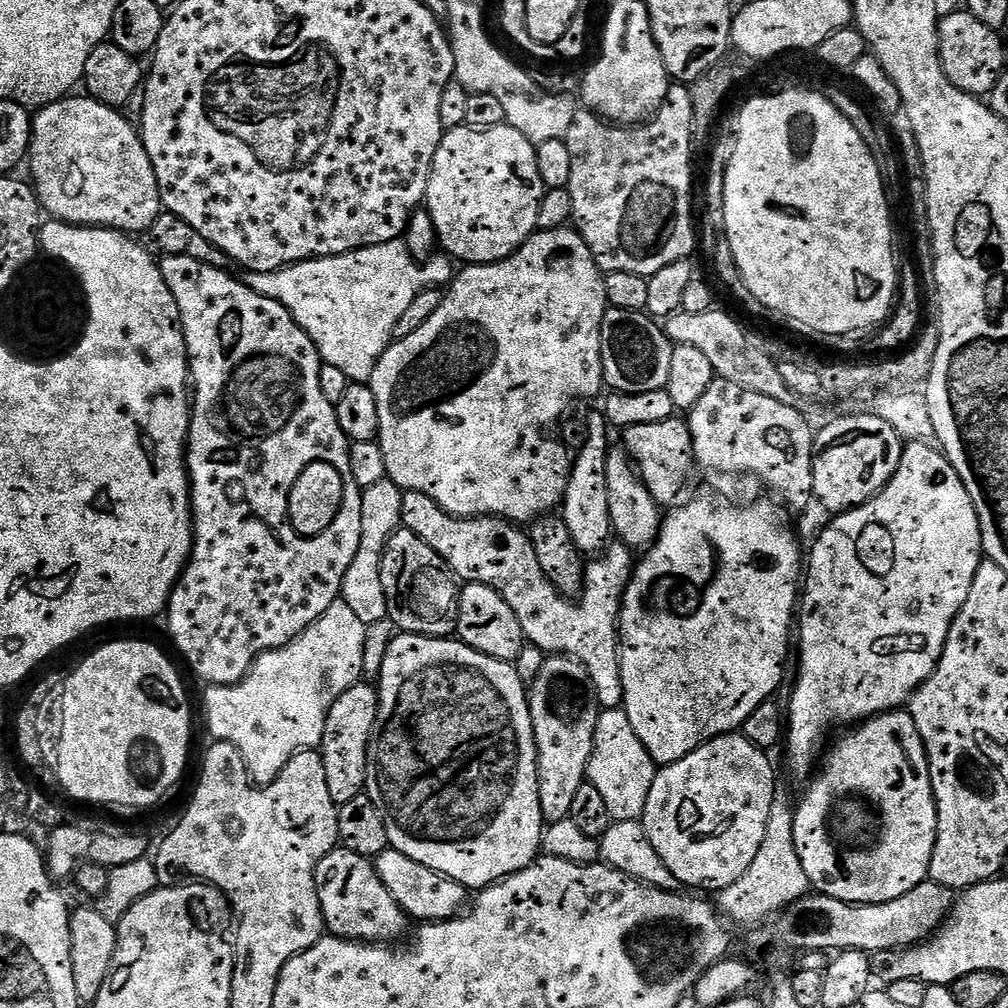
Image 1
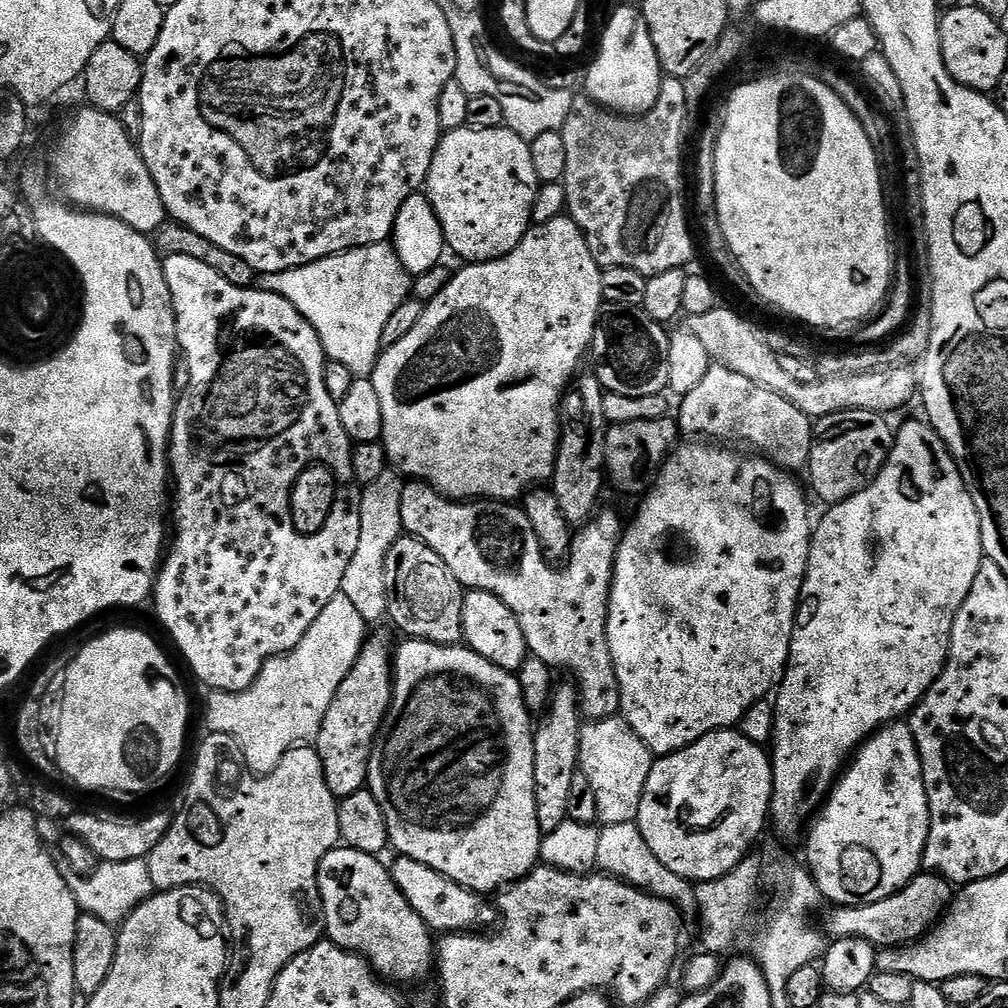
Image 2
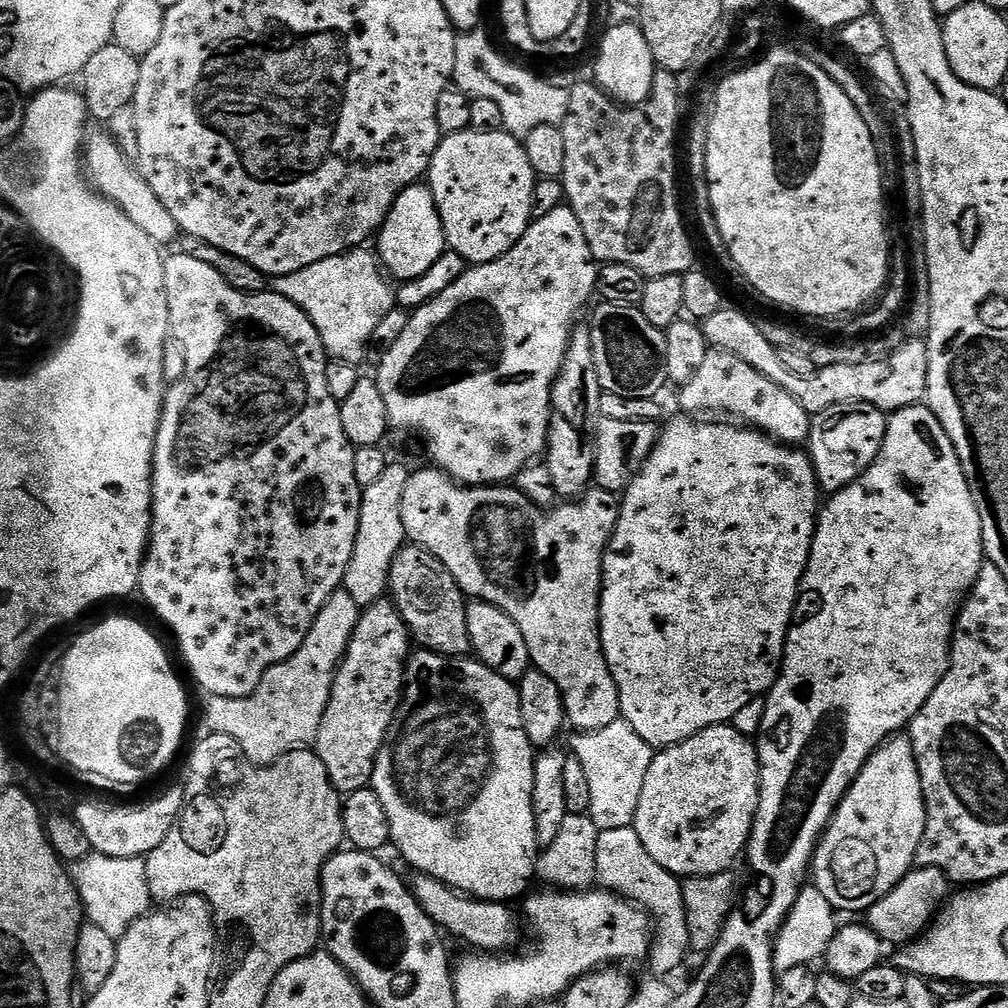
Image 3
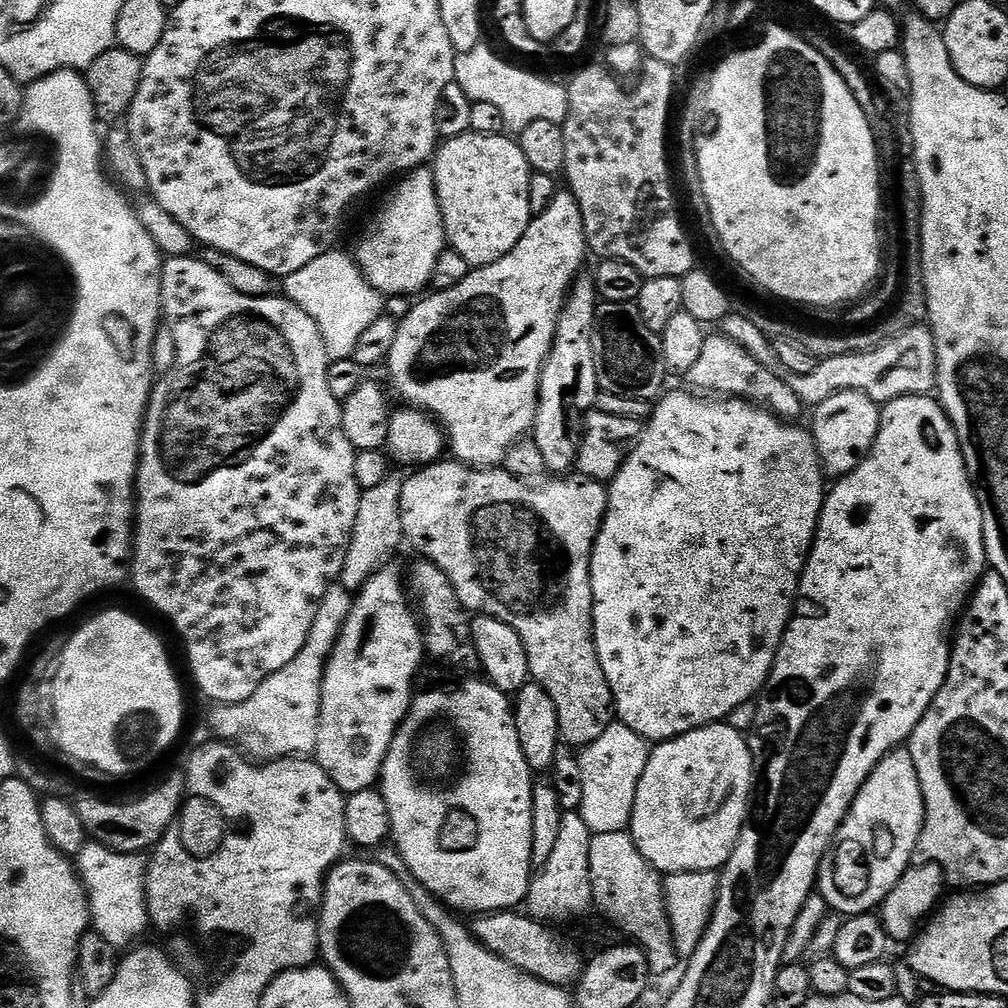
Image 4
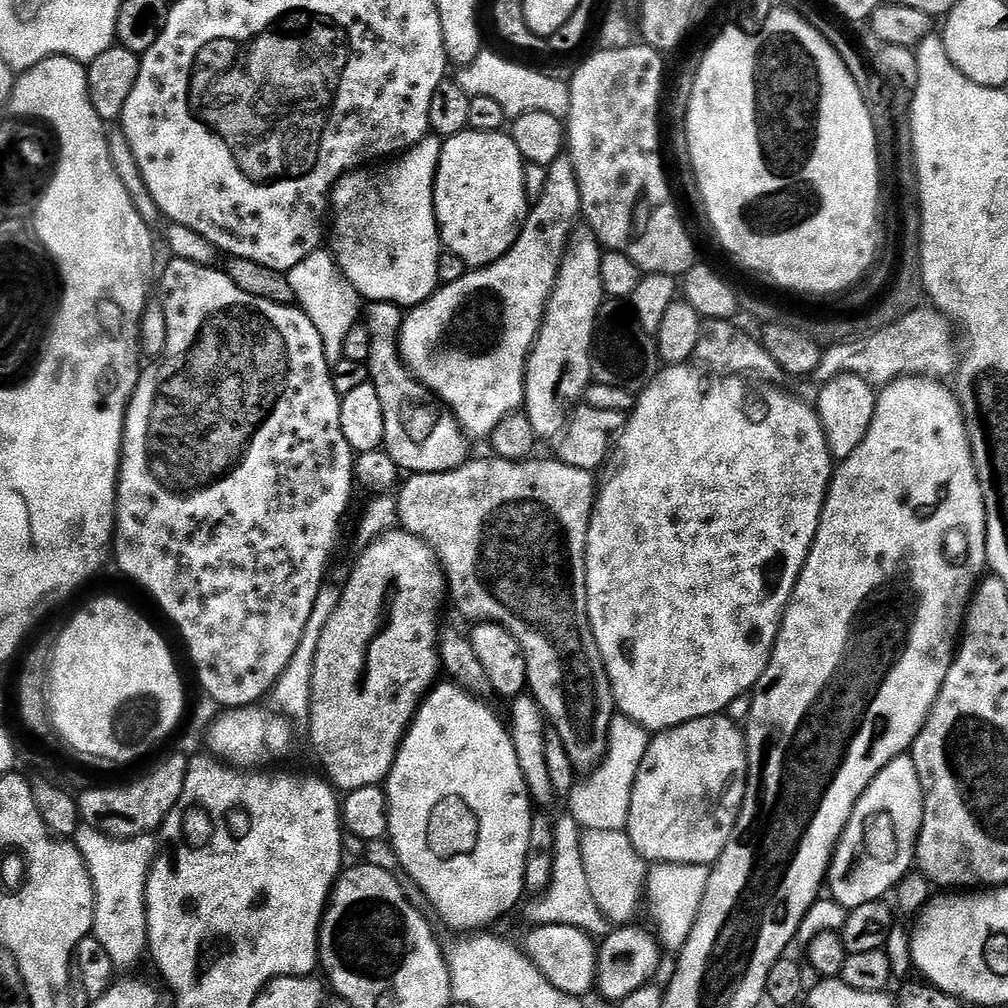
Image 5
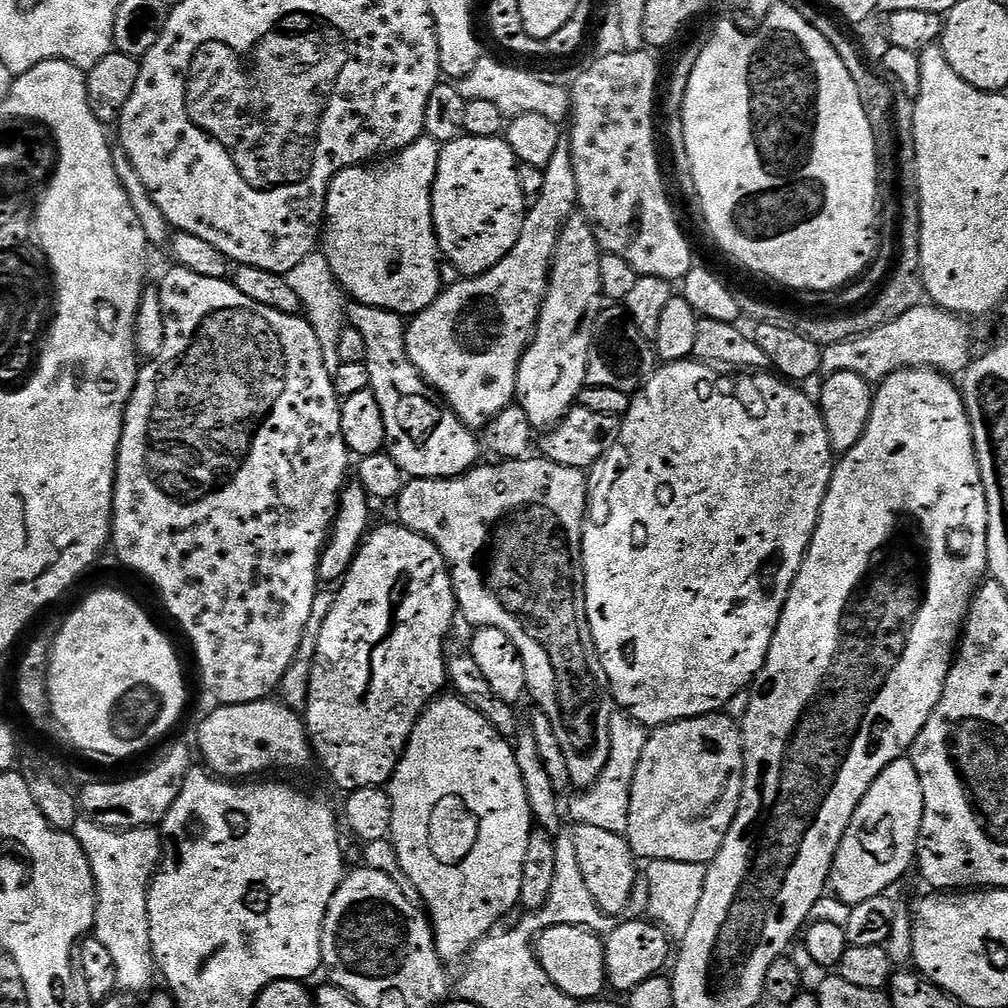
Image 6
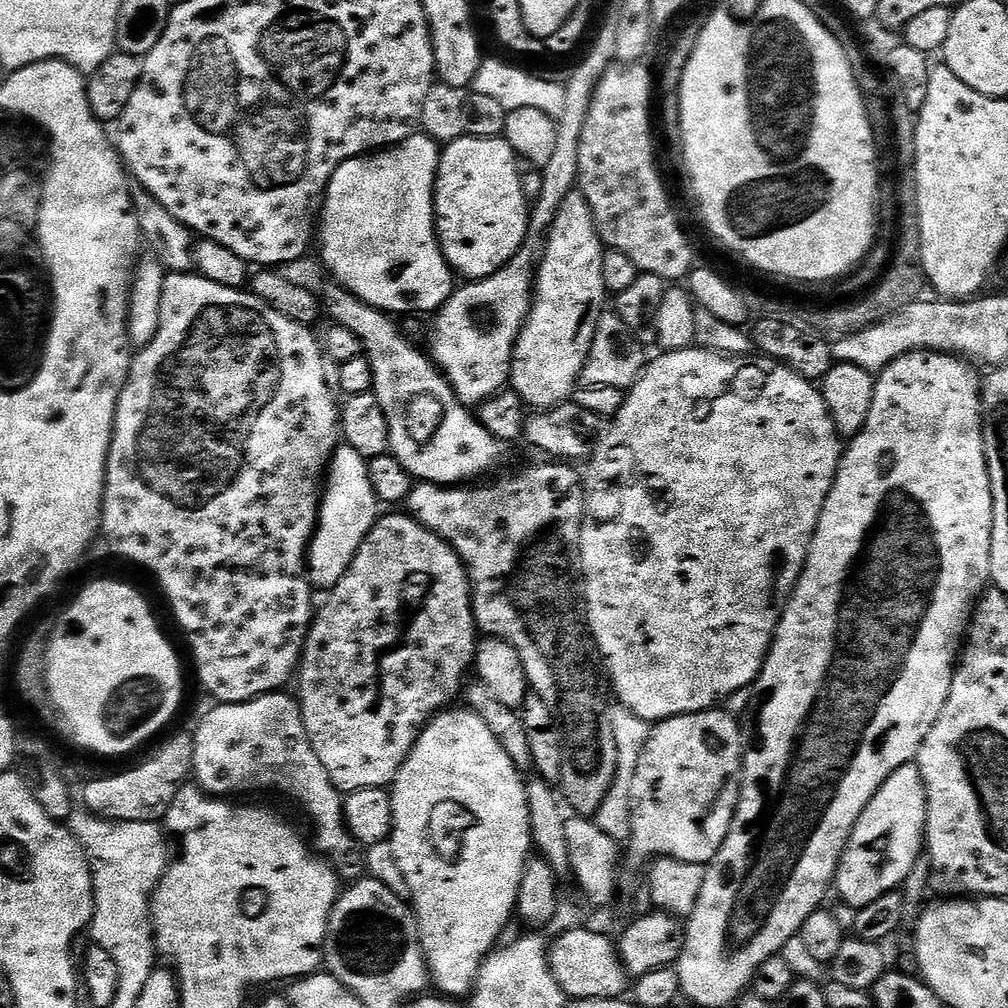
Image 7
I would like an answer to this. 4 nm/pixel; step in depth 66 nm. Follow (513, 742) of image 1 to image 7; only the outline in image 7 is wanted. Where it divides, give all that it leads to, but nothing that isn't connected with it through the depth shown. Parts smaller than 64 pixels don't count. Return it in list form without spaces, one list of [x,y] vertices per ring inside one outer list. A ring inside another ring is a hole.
[[[455,708],[437,712],[429,720],[390,785],[390,839],[394,858],[398,858],[406,886],[410,886],[410,903],[420,927],[420,945],[431,983],[449,998],[464,998],[473,991],[480,967],[516,912],[518,886],[533,847],[528,790],[525,777],[520,777],[521,769],[510,762],[510,754],[502,750],[498,738],[490,734],[476,712]]]

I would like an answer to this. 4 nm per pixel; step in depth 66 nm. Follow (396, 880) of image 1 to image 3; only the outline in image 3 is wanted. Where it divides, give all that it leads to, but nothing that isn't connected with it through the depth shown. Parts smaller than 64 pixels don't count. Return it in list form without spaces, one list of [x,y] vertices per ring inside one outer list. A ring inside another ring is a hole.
[[[416,874],[411,877],[410,887],[412,896],[422,906],[422,910],[436,924],[441,933],[453,936],[464,944],[469,944],[469,949],[480,954],[504,954],[520,940],[520,924],[511,912],[507,903],[498,900],[477,900],[463,895],[443,884],[438,878]]]

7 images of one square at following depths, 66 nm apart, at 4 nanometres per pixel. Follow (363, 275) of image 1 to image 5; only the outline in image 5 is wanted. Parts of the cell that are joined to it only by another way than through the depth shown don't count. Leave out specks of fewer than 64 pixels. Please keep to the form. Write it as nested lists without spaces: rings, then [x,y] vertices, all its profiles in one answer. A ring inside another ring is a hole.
[[[328,250],[310,254],[310,258],[302,258],[302,262],[298,262],[298,266],[291,268],[286,275],[290,282],[293,301],[300,311],[307,314],[310,322],[314,322],[314,330],[318,330],[322,338],[322,346],[329,365],[338,363],[339,360],[344,359],[346,334],[350,334],[350,330],[362,316],[360,293],[344,277],[342,270],[336,265],[335,256]]]

